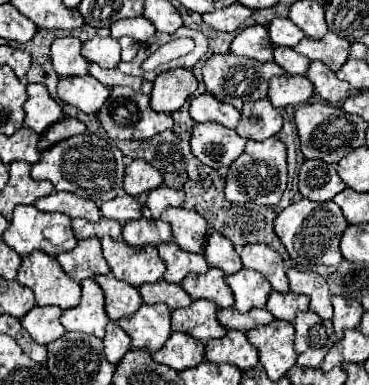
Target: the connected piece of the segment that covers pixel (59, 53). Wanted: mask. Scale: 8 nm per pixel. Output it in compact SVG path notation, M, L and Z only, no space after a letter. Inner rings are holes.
M60 37L52 43L52 63L60 77L80 77L88 73L88 61L80 55L82 41L78 37Z

